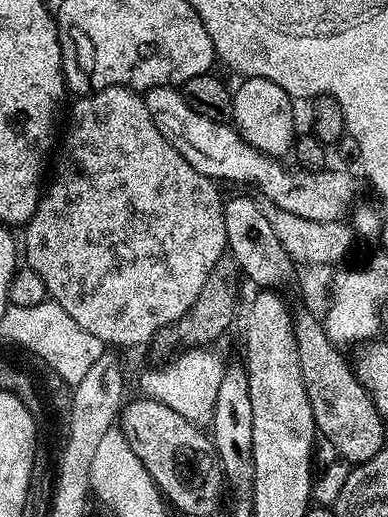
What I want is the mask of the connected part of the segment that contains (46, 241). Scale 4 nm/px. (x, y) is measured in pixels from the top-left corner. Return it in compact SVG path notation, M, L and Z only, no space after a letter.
M113 85L107 89L101 89L95 93L88 93L77 98L78 101L70 109L70 126L66 129L66 142L62 145L62 158L58 161L58 170L54 178L49 178L42 194L42 200L38 202L32 219L26 222L26 245L24 241L24 261L40 279L44 279L49 300L55 301L88 335L96 335L103 346L123 345L130 349L133 345L149 346L160 330L176 323L188 312L197 297L203 290L204 281L209 275L216 261L227 252L226 232L224 231L224 204L223 194L218 194L219 186L210 178L200 175L176 147L152 123L152 115L146 106L146 98L141 92L128 89L125 85Z

